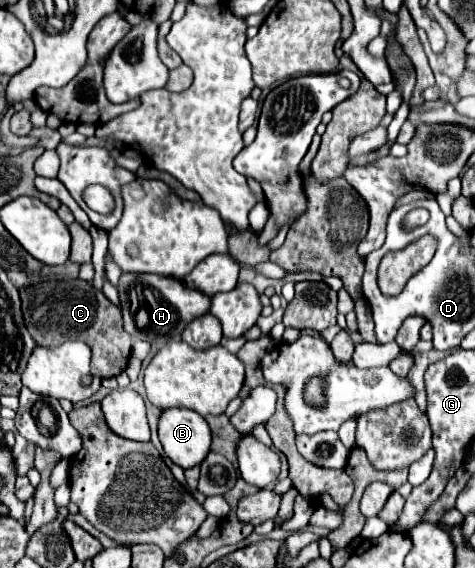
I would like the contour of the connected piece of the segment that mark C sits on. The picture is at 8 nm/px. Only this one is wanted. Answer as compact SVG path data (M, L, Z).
M42 279L18 291L26 329L32 333L36 345L58 347L72 339L86 343L92 349L92 373L100 379L116 377L126 369L132 335L124 331L122 313L118 313L118 307L112 305L102 291L82 279Z

